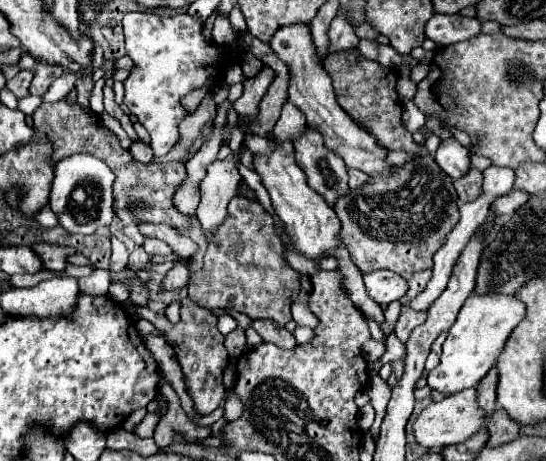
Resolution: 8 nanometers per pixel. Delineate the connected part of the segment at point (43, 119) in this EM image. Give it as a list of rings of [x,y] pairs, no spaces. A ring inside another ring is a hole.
[[[65,99],[55,101],[55,103],[41,103],[37,111],[33,113],[33,129],[41,131],[47,135],[49,143],[53,145],[53,155],[51,163],[59,163],[65,157],[77,155],[77,153],[89,153],[99,159],[103,159],[111,171],[115,173],[115,183],[113,183],[113,211],[121,219],[123,225],[139,225],[139,223],[167,223],[173,229],[187,231],[191,227],[197,227],[199,221],[195,215],[185,215],[181,213],[175,203],[175,191],[183,185],[187,177],[187,169],[179,161],[171,163],[139,163],[133,159],[131,151],[123,149],[117,135],[111,133],[107,127],[99,123],[99,117],[77,103]],[[85,109],[85,111],[83,111]]]

